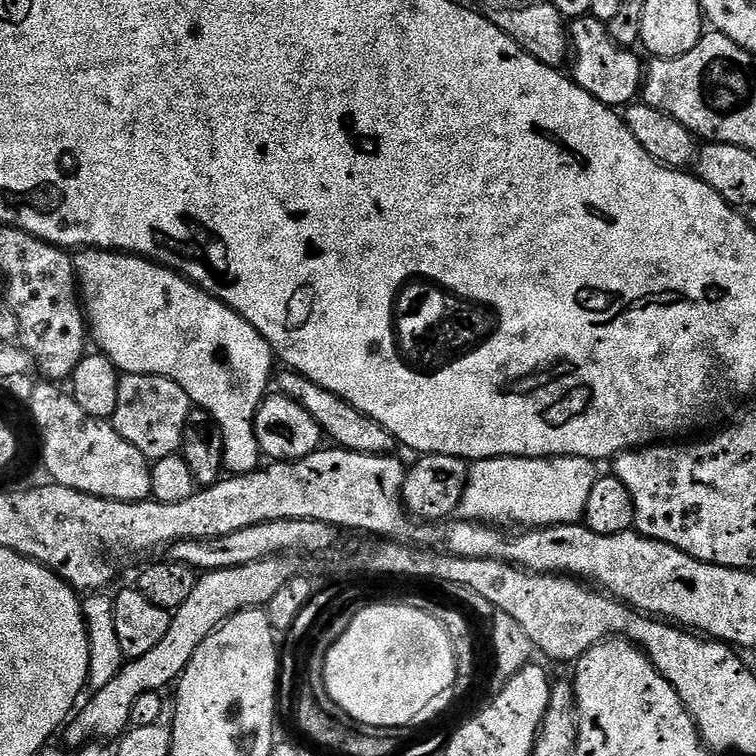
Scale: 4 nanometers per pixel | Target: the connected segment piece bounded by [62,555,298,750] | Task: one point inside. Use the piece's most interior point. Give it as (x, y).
(217, 595)

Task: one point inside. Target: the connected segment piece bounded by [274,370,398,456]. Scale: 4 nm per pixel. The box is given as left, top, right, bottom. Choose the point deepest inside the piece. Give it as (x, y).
(348, 428)

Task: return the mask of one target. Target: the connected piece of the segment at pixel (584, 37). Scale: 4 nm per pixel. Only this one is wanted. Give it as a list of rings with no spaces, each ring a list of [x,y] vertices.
[[[591,14],[579,16],[570,24],[570,75],[573,82],[586,94],[598,98],[608,108],[623,109],[633,103],[642,92],[642,64],[637,53],[621,48],[608,35],[608,25]]]

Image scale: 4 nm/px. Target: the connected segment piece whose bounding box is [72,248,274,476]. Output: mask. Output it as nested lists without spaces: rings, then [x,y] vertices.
[[[82,248],[72,256],[72,265],[76,271],[78,295],[86,317],[86,328],[91,339],[92,336],[96,339],[96,344],[100,347],[97,349],[107,356],[108,361],[121,373],[165,376],[178,382],[178,386],[182,386],[182,390],[186,390],[193,405],[201,408],[203,412],[210,413],[216,425],[220,427],[220,433],[224,439],[224,468],[234,476],[240,476],[243,472],[257,471],[262,464],[262,453],[258,446],[254,422],[256,421],[256,412],[260,409],[260,403],[265,396],[269,395],[270,385],[274,380],[274,371],[272,372],[274,353],[272,347],[266,342],[266,338],[262,338],[262,334],[258,334],[258,330],[254,330],[254,326],[250,326],[250,322],[246,322],[246,318],[242,318],[242,314],[238,314],[233,308],[226,306],[210,293],[204,292],[197,284],[190,283],[173,268],[166,268],[163,264],[155,264],[153,260],[148,260],[144,256],[134,256],[130,252],[113,252],[106,248]]]

